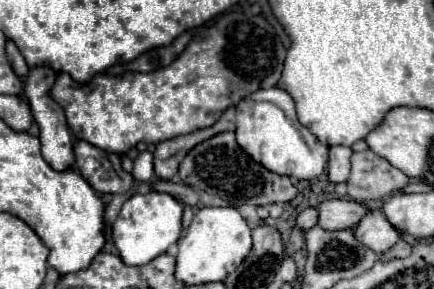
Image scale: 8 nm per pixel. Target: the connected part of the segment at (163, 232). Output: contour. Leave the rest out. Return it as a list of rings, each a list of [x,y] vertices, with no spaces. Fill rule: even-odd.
[[[147,192],[131,196],[117,220],[113,222],[113,242],[129,266],[141,266],[153,258],[165,254],[171,244],[175,244],[183,234],[183,204],[165,192]]]

